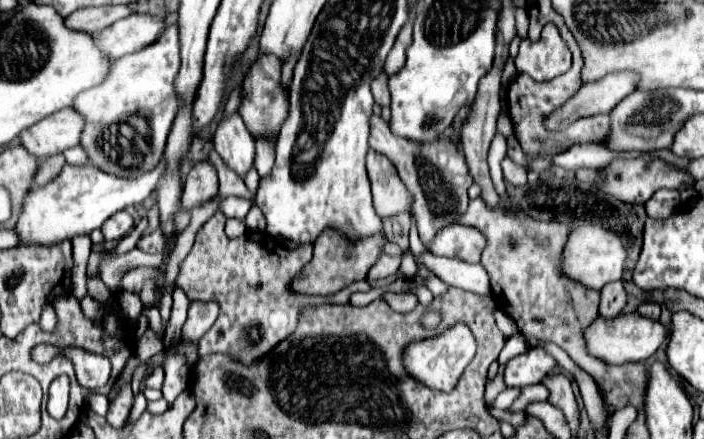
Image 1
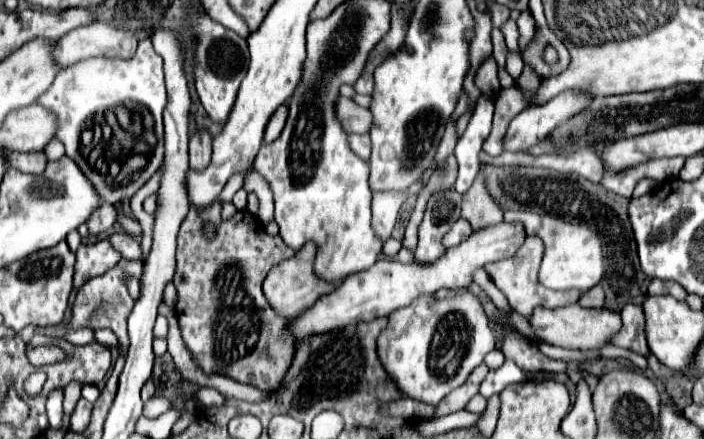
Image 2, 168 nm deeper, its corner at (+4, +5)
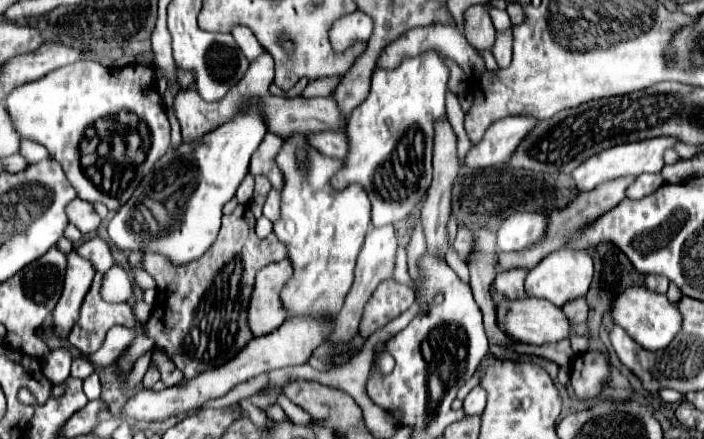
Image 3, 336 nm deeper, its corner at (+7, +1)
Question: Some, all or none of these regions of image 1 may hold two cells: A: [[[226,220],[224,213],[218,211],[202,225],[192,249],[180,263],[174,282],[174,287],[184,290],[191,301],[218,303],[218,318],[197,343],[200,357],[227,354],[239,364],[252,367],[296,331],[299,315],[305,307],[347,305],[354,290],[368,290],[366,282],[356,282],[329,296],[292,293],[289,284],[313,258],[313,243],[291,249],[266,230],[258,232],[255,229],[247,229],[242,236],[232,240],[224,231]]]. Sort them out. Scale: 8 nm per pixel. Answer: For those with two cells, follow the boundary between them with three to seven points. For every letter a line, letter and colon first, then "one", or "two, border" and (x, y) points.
A: one

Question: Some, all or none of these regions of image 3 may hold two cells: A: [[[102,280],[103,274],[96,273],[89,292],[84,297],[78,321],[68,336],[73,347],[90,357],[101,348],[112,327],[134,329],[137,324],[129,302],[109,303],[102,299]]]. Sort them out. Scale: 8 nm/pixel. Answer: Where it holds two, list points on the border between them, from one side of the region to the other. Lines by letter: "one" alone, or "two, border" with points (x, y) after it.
A: one

